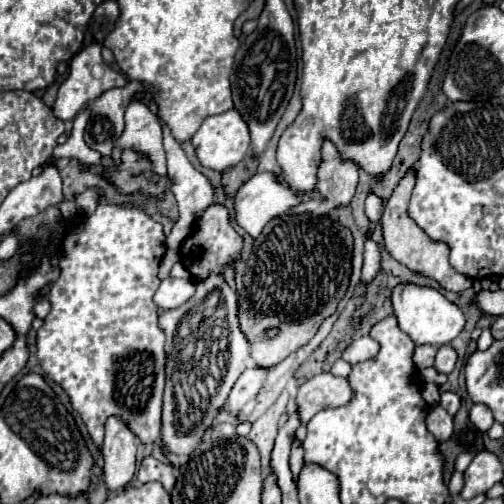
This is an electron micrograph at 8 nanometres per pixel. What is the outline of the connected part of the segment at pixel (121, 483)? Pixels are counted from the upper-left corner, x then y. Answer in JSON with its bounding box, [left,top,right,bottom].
[104,416,136,492]

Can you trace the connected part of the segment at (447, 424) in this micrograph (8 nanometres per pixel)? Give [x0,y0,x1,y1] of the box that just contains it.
[426,406,452,442]

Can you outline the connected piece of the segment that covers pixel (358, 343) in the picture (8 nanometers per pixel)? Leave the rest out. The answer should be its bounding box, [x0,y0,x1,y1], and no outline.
[342,336,380,364]

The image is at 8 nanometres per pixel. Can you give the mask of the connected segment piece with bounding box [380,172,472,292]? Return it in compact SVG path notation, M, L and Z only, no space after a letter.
M408 172L398 188L394 190L394 194L390 196L386 208L384 208L384 214L382 214L382 234L384 234L384 246L386 250L390 252L390 256L394 260L398 260L402 266L410 268L412 272L416 274L422 274L422 276L428 276L432 280L436 280L444 290L452 290L452 292L464 292L468 288L472 288L472 280L458 274L450 262L448 262L448 248L444 248L444 244L436 244L432 240L428 240L428 236L424 236L424 232L420 232L420 228L416 228L416 222L414 220L408 220L408 214L406 214L406 208L408 208L408 200L410 200L410 194L412 194L412 188L414 188L414 172Z

